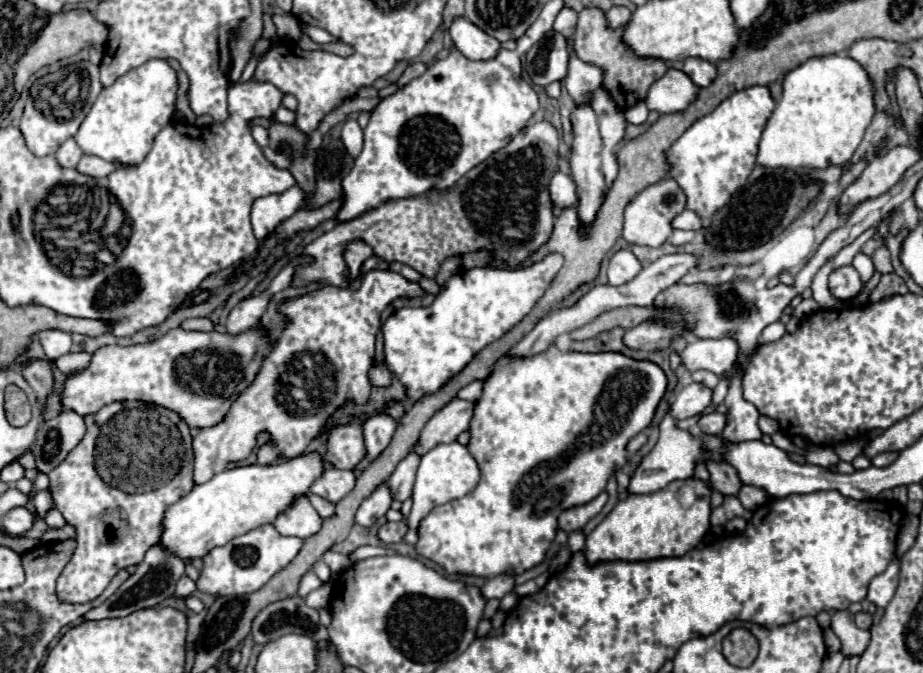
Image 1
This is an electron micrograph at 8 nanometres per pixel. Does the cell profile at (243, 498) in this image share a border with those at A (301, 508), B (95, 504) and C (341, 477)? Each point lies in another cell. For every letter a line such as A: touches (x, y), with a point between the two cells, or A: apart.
A: touches (289, 506)
B: touches (166, 509)
C: touches (314, 481)

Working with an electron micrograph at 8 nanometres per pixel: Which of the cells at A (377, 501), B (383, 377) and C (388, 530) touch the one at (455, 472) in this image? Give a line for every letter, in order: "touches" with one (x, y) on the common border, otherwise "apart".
A: apart
B: apart
C: touches (408, 514)

